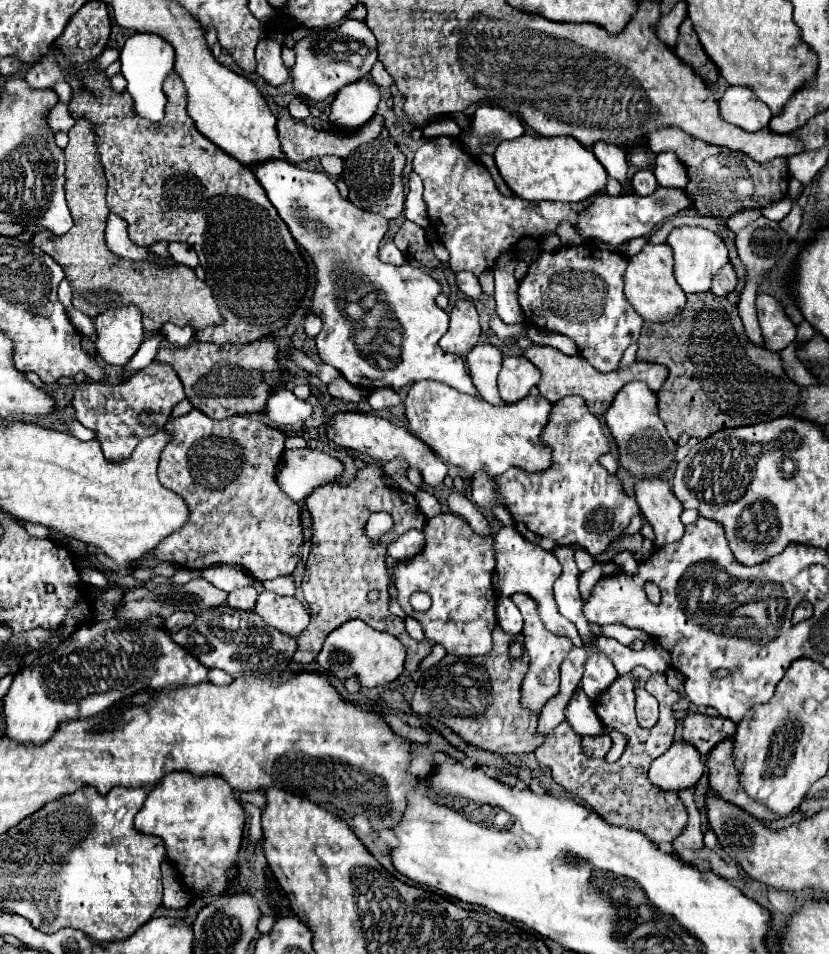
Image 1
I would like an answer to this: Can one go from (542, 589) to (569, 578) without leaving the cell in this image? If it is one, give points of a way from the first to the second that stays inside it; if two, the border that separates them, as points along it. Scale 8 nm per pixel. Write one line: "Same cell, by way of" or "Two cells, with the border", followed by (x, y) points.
Two cells, with the border (554, 552), (554, 555), (560, 560), (563, 567), (562, 575), (560, 575), (560, 578), (553, 586), (557, 610), (576, 626), (582, 645)

